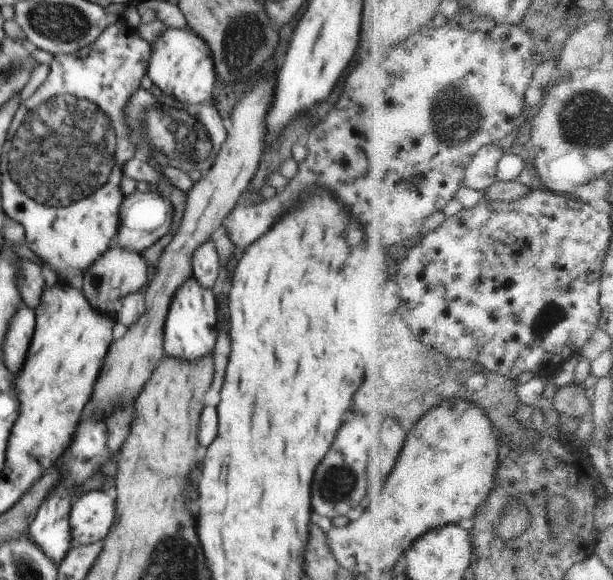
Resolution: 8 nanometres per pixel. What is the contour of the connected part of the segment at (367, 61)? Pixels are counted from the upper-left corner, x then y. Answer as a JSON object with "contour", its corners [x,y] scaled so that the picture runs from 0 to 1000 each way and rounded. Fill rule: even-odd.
{"contour":[[[732,38],[724,47],[706,47],[700,43],[688,48],[677,60],[667,64],[664,69],[653,72],[649,78],[641,78],[631,83],[608,83],[608,86],[599,86],[595,100],[589,100],[589,86],[582,90],[582,107],[579,107],[579,117],[573,117],[566,138],[563,138],[563,148],[560,148],[560,159],[553,166],[553,172],[546,176],[546,186],[533,197],[533,203],[520,207],[507,231],[504,231],[504,245],[501,245],[499,257],[504,259],[501,272],[486,279],[488,297],[485,303],[471,314],[471,321],[455,334],[455,341],[442,341],[442,345],[429,345],[423,352],[401,350],[385,352],[382,360],[372,369],[361,400],[369,400],[377,414],[378,421],[390,424],[390,428],[400,428],[406,424],[409,417],[416,417],[429,400],[436,400],[445,383],[452,379],[452,369],[462,369],[468,362],[468,352],[471,345],[478,341],[488,341],[501,324],[507,324],[511,317],[527,317],[530,324],[543,328],[550,334],[553,345],[560,345],[563,355],[569,355],[573,369],[589,383],[589,390],[595,393],[595,400],[602,403],[602,410],[612,414],[612,424],[635,422],[641,431],[651,433],[653,436],[666,426],[667,419],[672,417],[675,407],[687,403],[693,383],[700,372],[706,372],[710,366],[716,362],[724,364],[732,355],[732,350],[744,341],[746,333],[757,321],[760,309],[762,288],[772,279],[772,274],[785,262],[785,257],[791,250],[803,250],[816,247],[825,238],[840,229],[840,224],[852,216],[855,203],[856,186],[856,162],[863,150],[869,148],[873,136],[874,121],[879,116],[876,102],[873,100],[871,83],[874,81],[876,71],[873,69],[871,59],[852,40],[843,41],[811,41],[809,47],[796,57],[786,53],[765,53],[759,48],[752,48],[744,43],[742,38]],[[680,302],[693,302],[693,310],[685,322],[664,321],[667,305],[679,305]]]}

